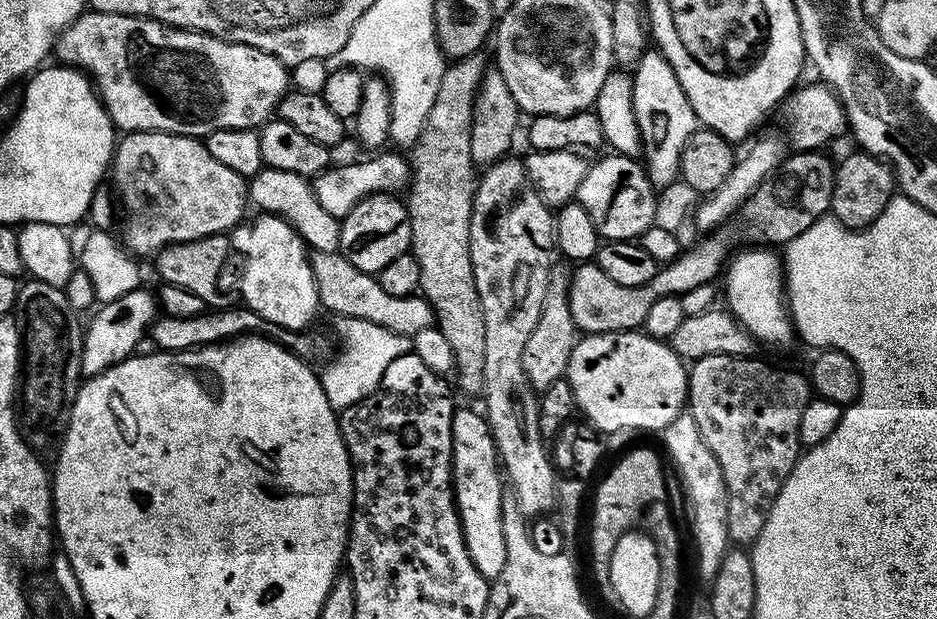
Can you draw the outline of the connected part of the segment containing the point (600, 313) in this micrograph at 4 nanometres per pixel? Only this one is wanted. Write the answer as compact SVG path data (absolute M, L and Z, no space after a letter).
M796 150L785 156L774 175L745 197L738 209L740 221L737 224L725 222L701 235L704 237L693 248L685 247L669 264L657 267L654 278L642 286L622 286L613 282L594 262L577 263L568 280L570 318L574 318L577 329L584 334L639 329L658 298L681 297L695 288L711 285L711 280L725 271L739 240L749 236L752 239L749 241L756 246L783 246L798 238L802 230L810 230L814 222L829 215L832 206L836 169L824 154L820 150Z

